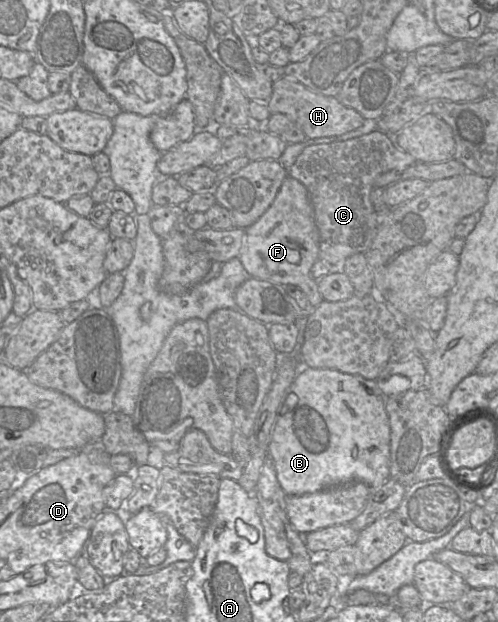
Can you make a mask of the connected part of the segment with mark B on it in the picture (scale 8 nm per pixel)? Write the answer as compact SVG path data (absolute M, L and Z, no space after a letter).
M330 369L300 370L285 393L268 448L287 496L360 481L372 491L390 479L391 429L386 397L376 380Z

